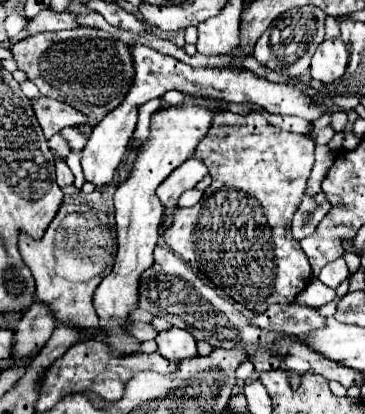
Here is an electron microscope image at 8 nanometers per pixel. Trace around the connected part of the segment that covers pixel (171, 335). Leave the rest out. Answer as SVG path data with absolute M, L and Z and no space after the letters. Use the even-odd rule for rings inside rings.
M172 327L172 329L160 331L160 335L156 335L156 343L158 343L158 353L168 361L180 361L184 357L198 355L196 341L186 329Z

